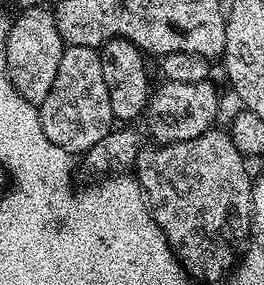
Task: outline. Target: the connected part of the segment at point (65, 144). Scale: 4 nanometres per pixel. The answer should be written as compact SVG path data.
M86 46L65 47L62 62L58 62L58 74L54 74L54 86L50 94L38 105L42 130L54 146L73 154L86 154L102 138L113 131L114 117L110 110L110 90L106 90L106 78L102 78L100 52Z

